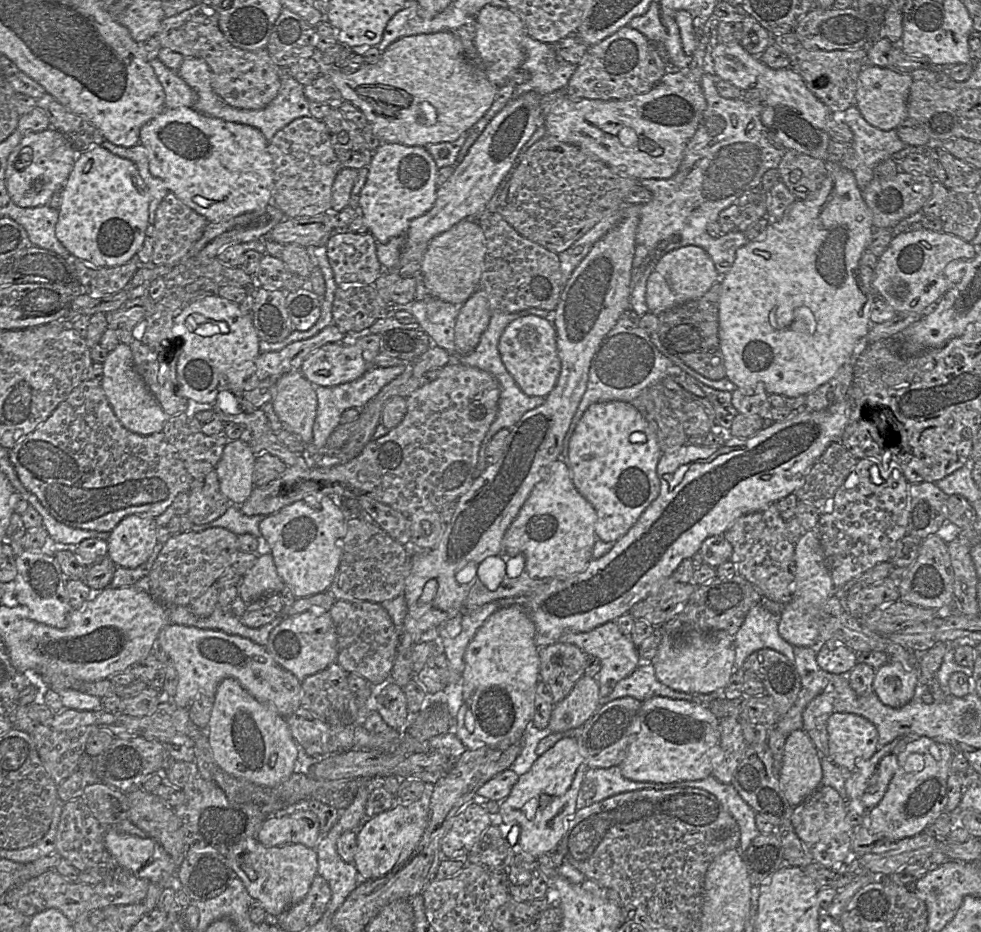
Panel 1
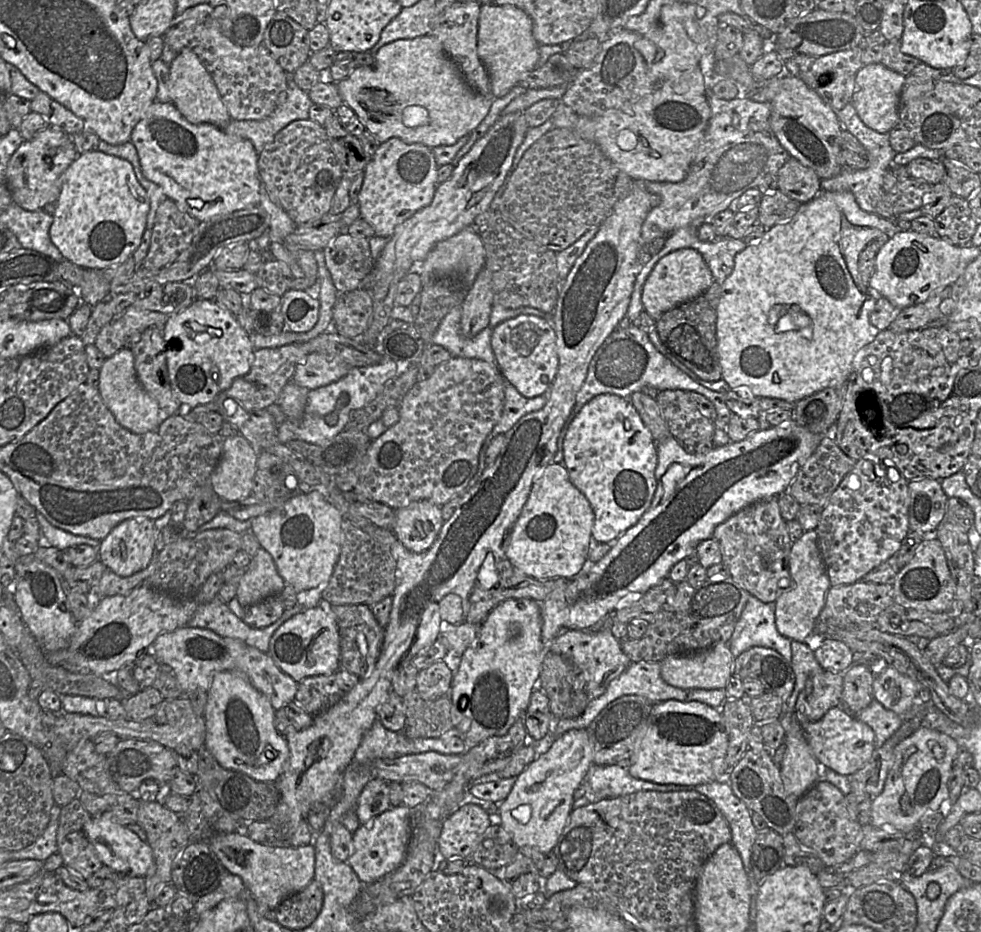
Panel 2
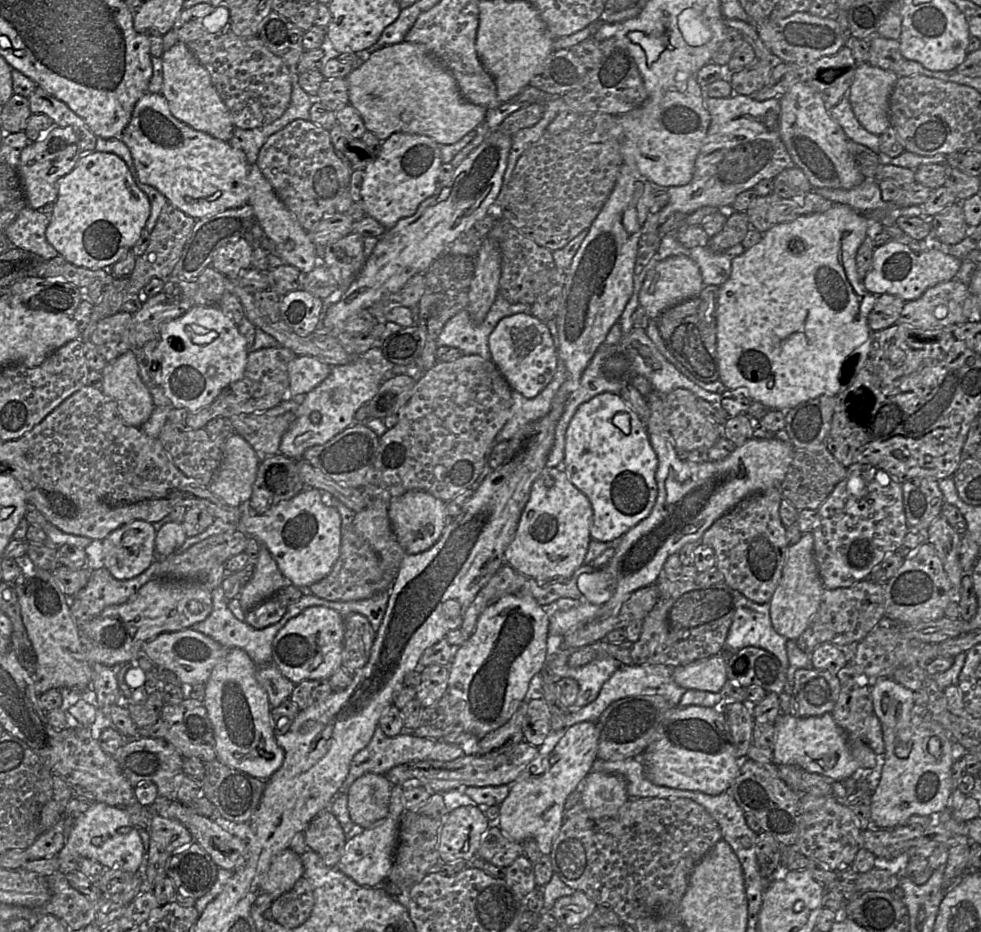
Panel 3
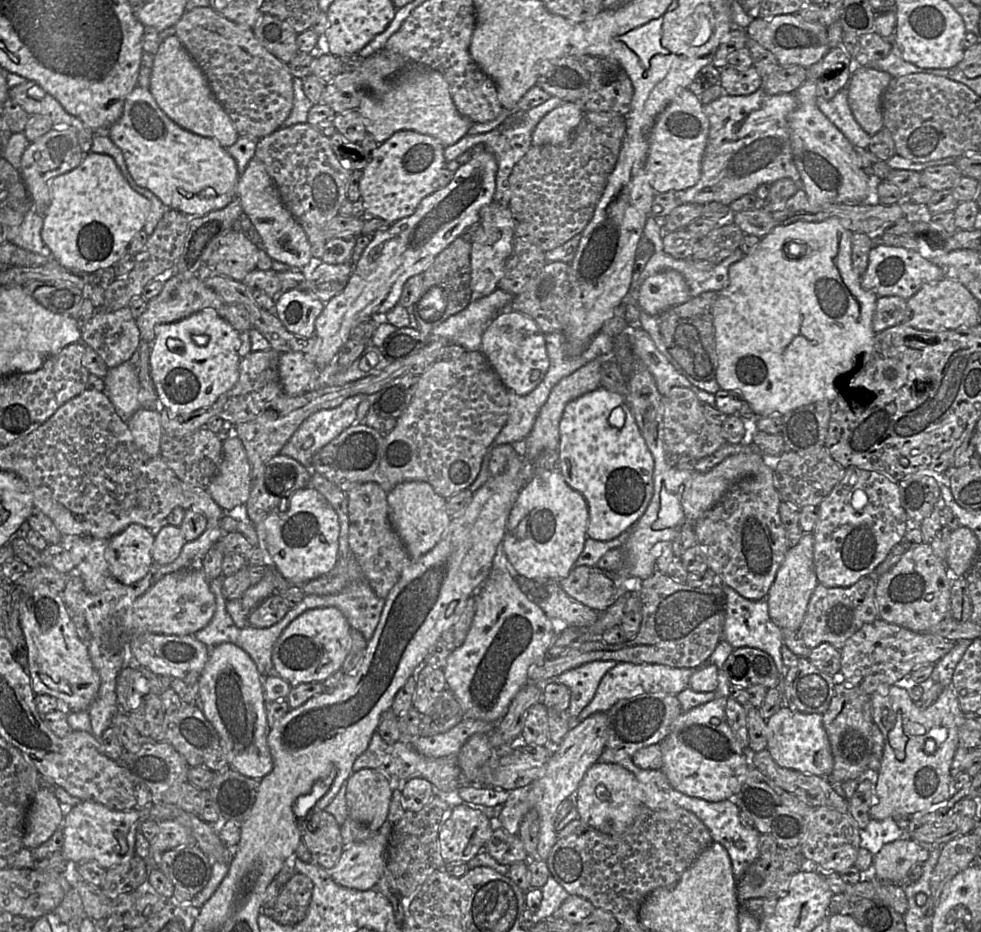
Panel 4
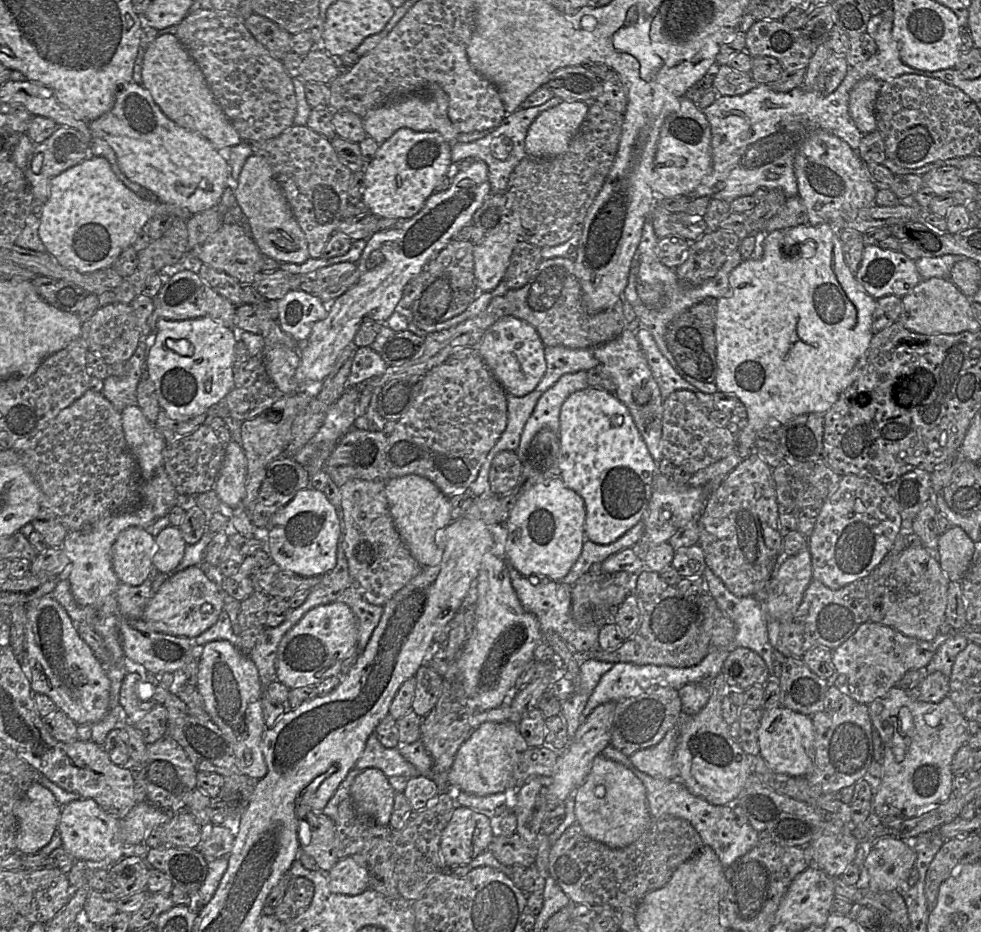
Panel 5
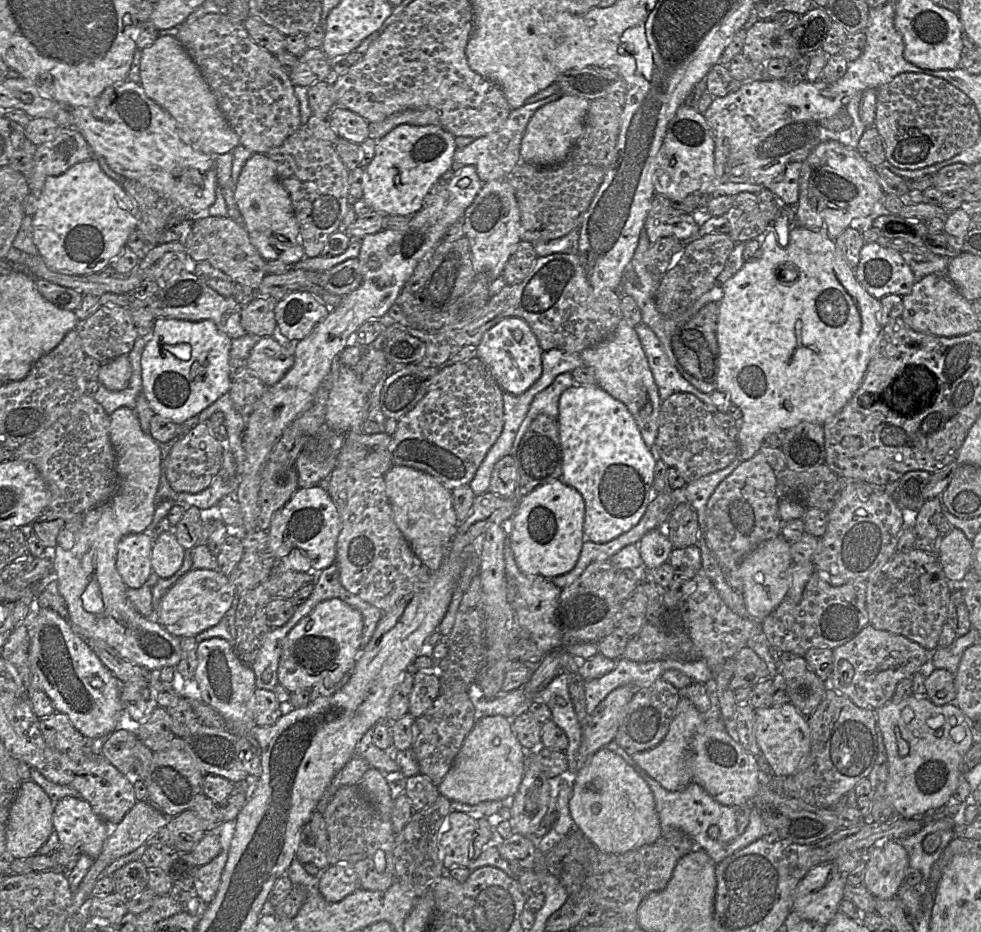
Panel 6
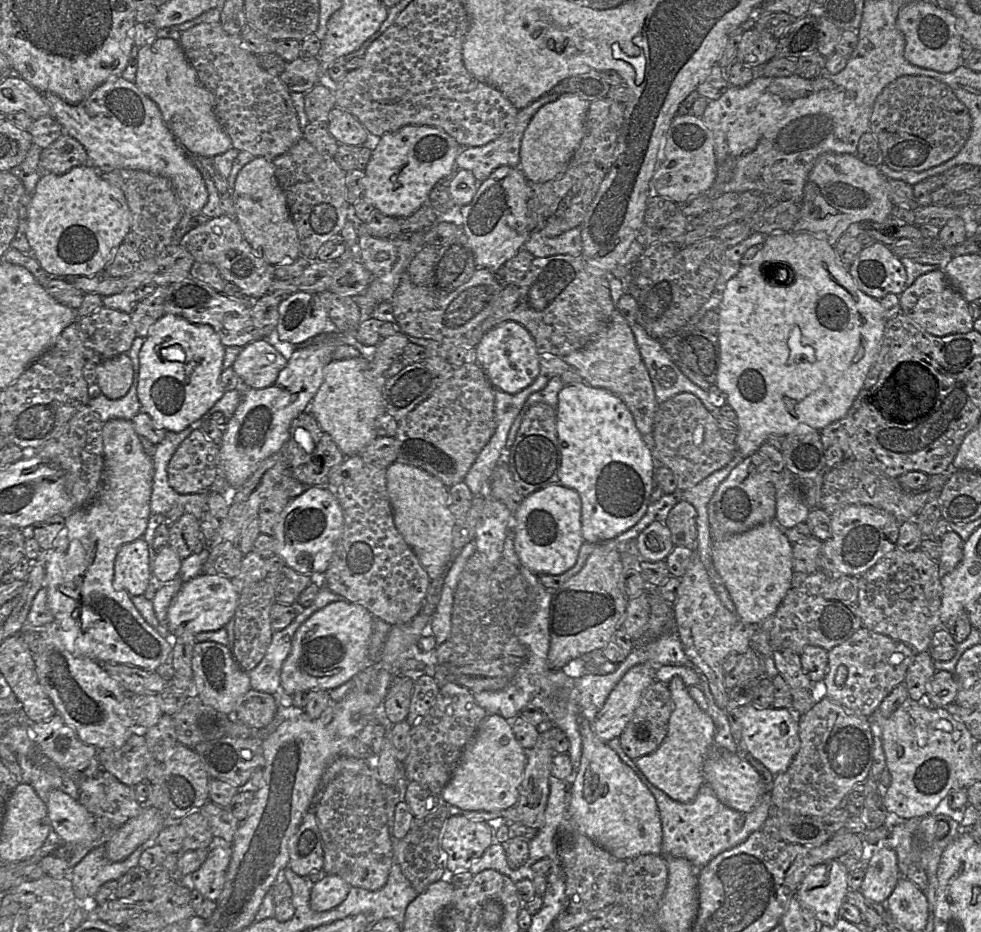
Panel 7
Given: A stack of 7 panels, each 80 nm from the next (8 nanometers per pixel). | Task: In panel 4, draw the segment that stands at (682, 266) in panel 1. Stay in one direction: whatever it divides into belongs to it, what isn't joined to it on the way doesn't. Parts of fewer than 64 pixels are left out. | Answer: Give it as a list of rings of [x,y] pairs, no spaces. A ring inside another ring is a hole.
[[[665,270],[645,279],[639,287],[637,304],[652,316],[691,299],[689,286],[676,270]]]

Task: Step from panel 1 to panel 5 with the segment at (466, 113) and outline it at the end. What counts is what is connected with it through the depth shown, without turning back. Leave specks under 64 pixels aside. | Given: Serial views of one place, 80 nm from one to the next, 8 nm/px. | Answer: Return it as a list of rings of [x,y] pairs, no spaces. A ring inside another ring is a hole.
[[[432,88],[429,94],[413,94],[388,102],[370,110],[362,119],[367,136],[379,145],[400,128],[409,128],[417,132],[435,131],[448,143],[456,142],[459,134],[448,117],[448,96],[440,88]]]

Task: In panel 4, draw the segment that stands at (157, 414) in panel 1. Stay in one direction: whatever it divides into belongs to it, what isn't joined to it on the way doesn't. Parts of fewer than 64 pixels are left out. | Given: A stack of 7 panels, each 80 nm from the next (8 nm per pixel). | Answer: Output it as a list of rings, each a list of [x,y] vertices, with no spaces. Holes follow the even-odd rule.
[[[127,361],[108,368],[103,381],[103,392],[112,402],[117,414],[124,422],[127,422],[141,408],[138,400],[140,383],[137,367]]]

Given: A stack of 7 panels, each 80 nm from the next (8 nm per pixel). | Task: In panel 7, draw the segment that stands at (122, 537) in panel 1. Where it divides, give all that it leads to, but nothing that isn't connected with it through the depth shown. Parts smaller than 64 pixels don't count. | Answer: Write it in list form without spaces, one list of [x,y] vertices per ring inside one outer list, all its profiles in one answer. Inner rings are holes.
[[[143,535],[119,548],[114,563],[114,580],[130,596],[139,596],[145,593],[149,577],[149,551]]]

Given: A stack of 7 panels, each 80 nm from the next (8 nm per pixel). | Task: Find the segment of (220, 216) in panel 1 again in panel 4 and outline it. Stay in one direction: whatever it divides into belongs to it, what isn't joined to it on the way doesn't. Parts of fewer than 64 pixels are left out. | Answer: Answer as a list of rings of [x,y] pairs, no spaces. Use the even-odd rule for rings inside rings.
[[[135,87],[127,96],[122,116],[107,131],[108,136],[119,147],[127,169],[140,187],[157,196],[162,203],[185,215],[205,215],[220,210],[236,197],[239,180],[235,159],[215,139],[190,132],[172,121],[158,106],[149,90]]]

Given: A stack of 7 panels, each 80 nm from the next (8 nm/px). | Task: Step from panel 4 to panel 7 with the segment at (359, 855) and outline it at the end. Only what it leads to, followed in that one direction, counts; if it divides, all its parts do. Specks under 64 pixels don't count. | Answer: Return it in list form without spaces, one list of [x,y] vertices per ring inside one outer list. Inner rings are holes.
[[[325,875],[312,887],[310,895],[311,909],[325,912],[339,906],[346,898],[351,886],[337,875]]]

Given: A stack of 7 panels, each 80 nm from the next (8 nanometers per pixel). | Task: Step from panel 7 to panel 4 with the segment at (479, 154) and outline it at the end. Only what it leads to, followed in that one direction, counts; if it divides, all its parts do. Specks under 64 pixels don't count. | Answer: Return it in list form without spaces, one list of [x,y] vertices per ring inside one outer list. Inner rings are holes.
[[[552,96],[543,104],[524,112],[522,115],[520,115],[520,119],[512,126],[498,126],[496,129],[488,133],[477,135],[465,135],[455,144],[446,146],[444,148],[445,161],[449,163],[455,160],[458,156],[463,154],[468,149],[474,147],[475,145],[483,144],[485,147],[485,151],[492,153],[497,162],[494,201],[501,201],[507,189],[508,178],[512,172],[513,167],[528,152],[528,150],[532,146],[532,133],[535,127],[547,113],[557,108],[562,103],[563,101],[560,98]]]

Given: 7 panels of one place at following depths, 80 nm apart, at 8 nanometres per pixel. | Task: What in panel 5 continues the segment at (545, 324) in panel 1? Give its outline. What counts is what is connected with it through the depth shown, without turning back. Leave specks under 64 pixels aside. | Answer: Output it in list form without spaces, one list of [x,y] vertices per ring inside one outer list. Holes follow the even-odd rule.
[[[504,316],[486,331],[477,353],[506,393],[523,397],[537,387],[546,372],[545,347],[532,325],[514,316]]]

